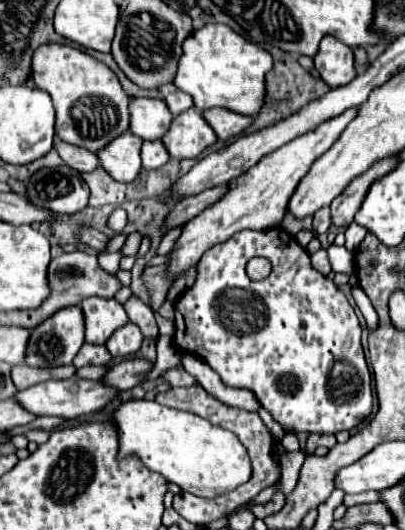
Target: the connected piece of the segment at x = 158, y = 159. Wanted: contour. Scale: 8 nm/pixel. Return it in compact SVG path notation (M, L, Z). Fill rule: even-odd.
M143 142L141 146L141 162L143 168L159 168L169 160L169 154L165 150L165 146L159 142Z

